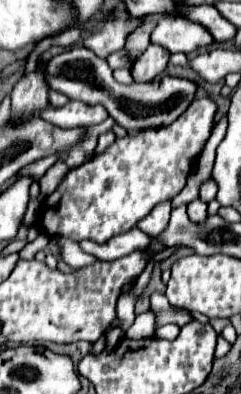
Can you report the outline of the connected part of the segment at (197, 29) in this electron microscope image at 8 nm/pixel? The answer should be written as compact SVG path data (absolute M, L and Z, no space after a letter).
M174 16L174 18L162 18L156 24L152 32L152 42L162 44L172 54L174 52L190 54L196 48L210 46L214 38L202 24L192 22L186 16Z

